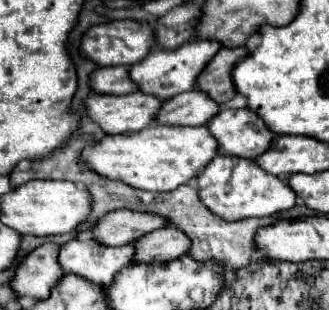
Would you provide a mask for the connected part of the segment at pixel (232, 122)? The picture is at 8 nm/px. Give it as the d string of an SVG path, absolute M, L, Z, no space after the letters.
M220 110L208 124L208 132L218 142L218 154L236 158L258 158L264 154L274 134L252 110Z

